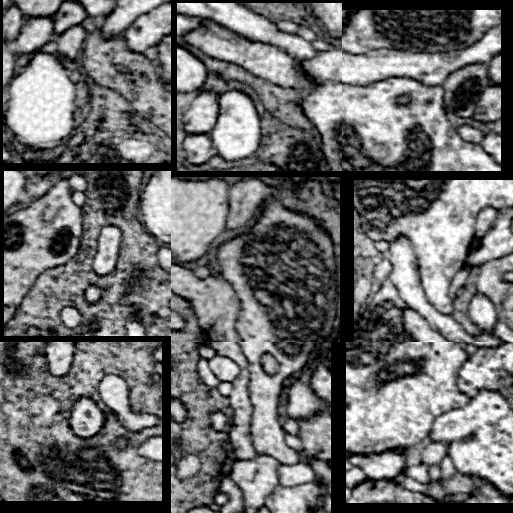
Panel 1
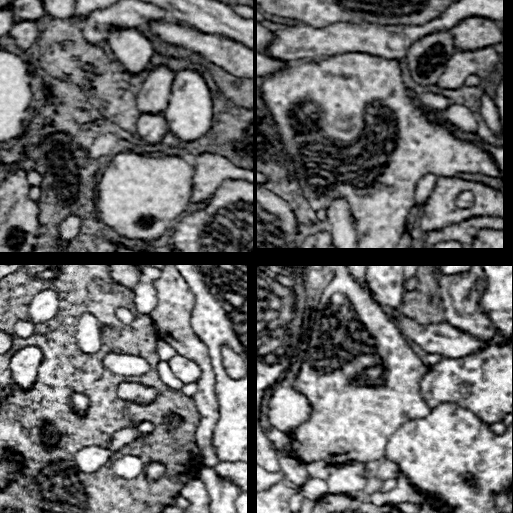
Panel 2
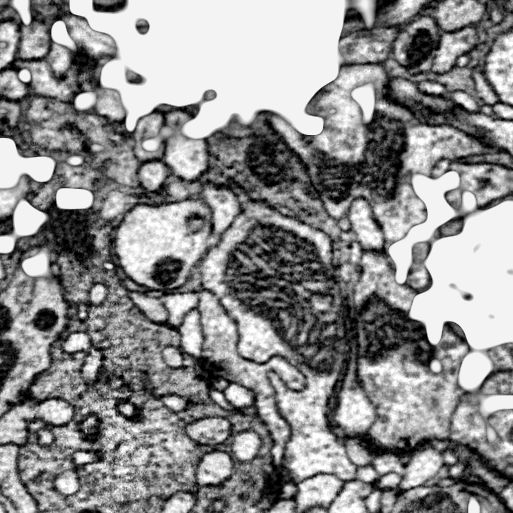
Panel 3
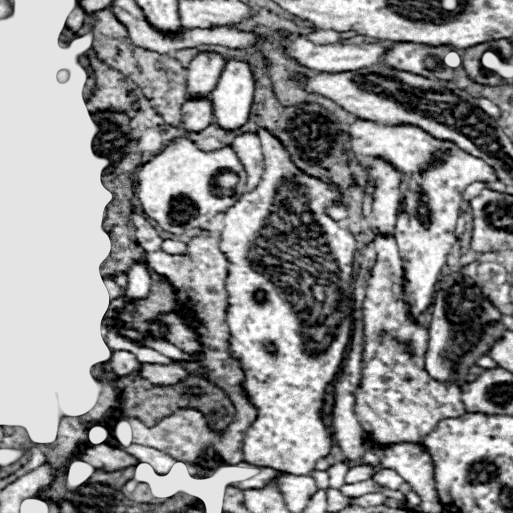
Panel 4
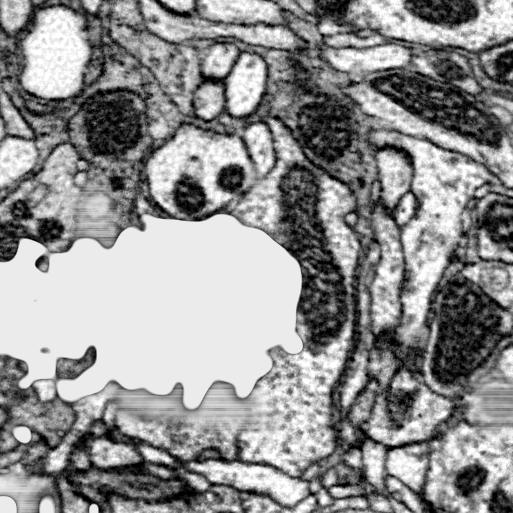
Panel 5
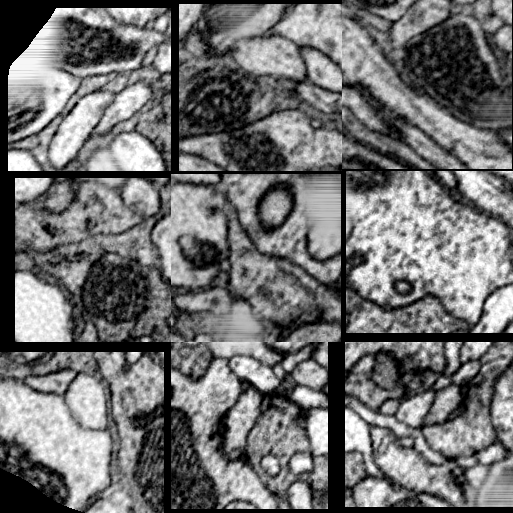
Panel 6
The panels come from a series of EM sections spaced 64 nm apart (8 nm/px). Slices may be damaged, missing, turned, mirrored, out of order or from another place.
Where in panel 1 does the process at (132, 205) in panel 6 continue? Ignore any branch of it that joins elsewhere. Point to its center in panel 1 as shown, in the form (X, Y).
(198, 148)

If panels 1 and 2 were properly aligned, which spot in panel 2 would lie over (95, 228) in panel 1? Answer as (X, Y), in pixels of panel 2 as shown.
(51, 227)

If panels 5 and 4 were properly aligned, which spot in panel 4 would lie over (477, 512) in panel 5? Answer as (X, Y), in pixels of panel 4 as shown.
(482, 505)

